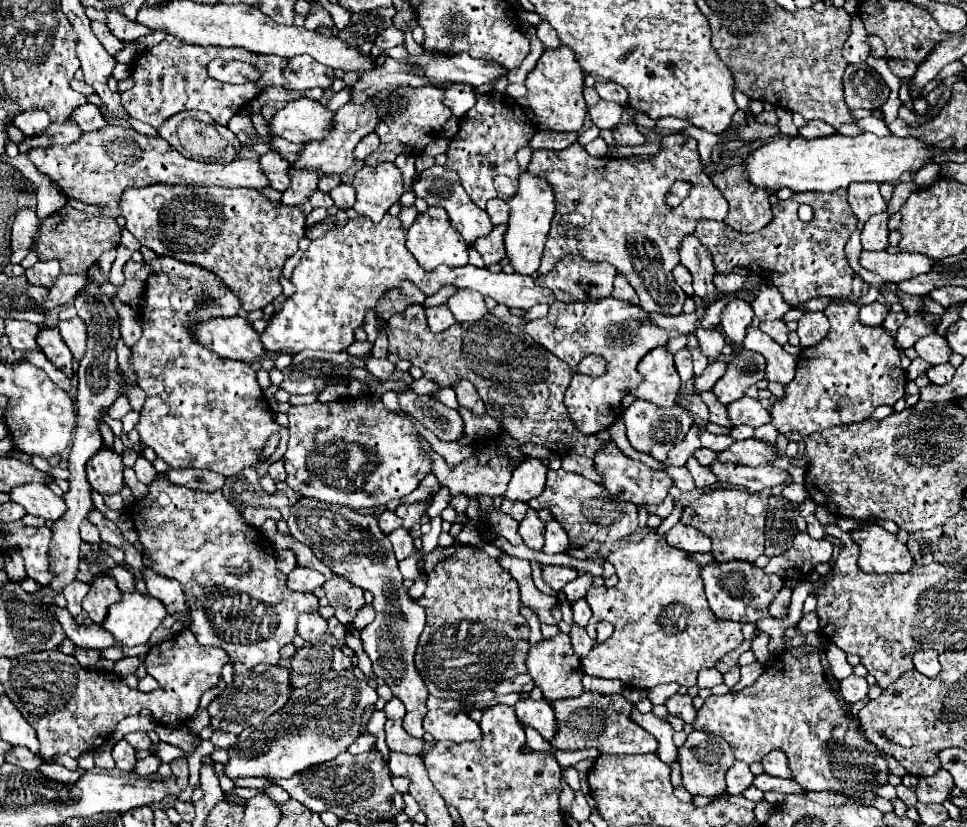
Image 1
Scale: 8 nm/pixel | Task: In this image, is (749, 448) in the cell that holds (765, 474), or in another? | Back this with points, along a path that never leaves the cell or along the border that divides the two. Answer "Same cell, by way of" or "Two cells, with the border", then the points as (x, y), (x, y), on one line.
Two cells, with the border (714, 461), (720, 463), (731, 463), (736, 465), (751, 466), (772, 464)

